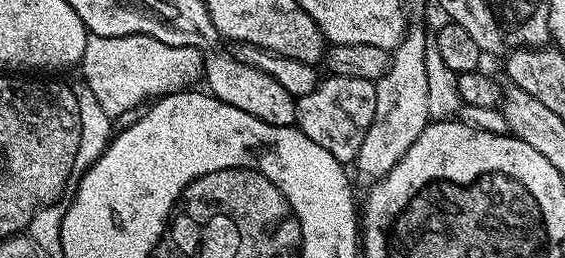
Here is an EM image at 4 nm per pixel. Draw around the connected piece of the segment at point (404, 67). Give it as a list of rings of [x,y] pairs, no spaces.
[[[415,26],[408,27],[403,40],[391,52],[391,65],[381,79],[374,81],[377,94],[377,110],[373,114],[373,122],[369,126],[369,134],[365,134],[365,142],[361,142],[361,150],[355,156],[353,168],[366,182],[381,180],[401,162],[405,150],[417,142],[417,138],[425,131],[429,121],[429,78],[425,75],[425,54],[429,47],[429,36]]]

